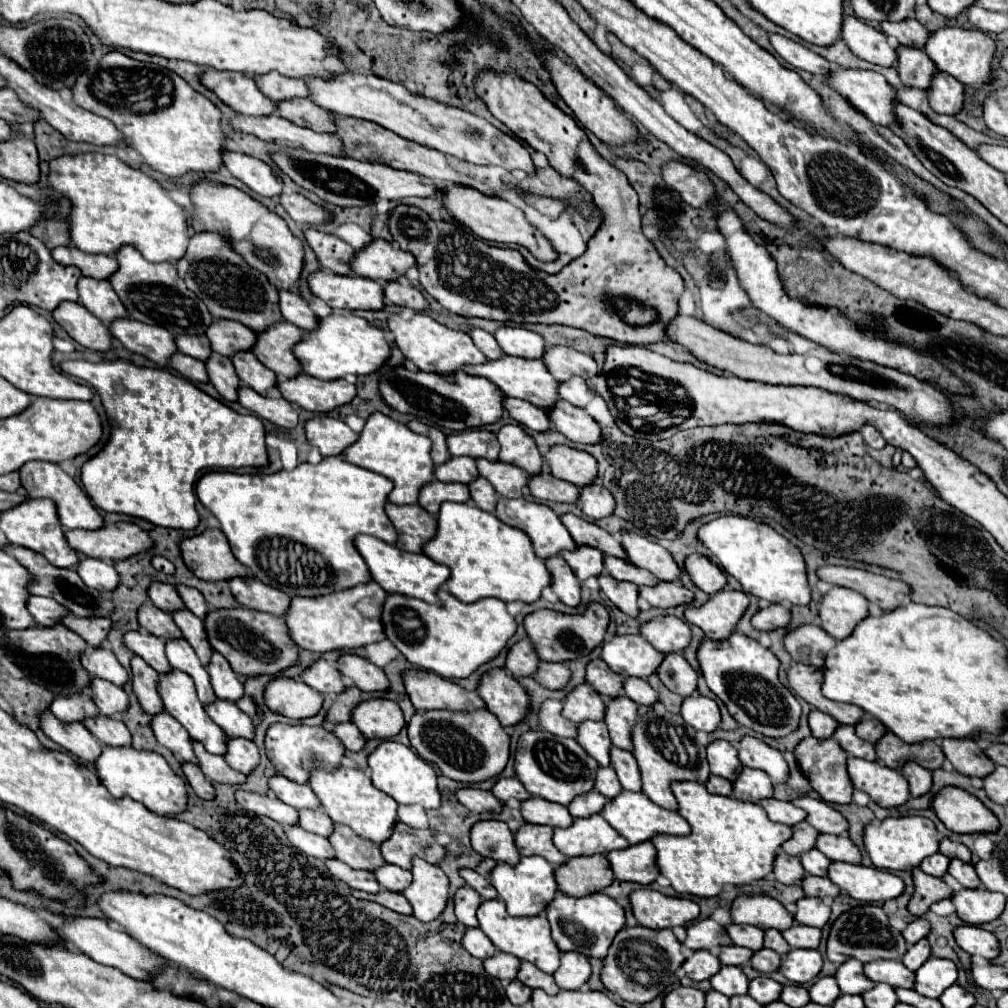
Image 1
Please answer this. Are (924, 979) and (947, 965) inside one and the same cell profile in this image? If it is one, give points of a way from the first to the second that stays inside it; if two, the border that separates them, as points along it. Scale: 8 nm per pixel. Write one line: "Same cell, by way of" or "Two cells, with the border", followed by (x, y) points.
Same cell, by way of (935, 966)

